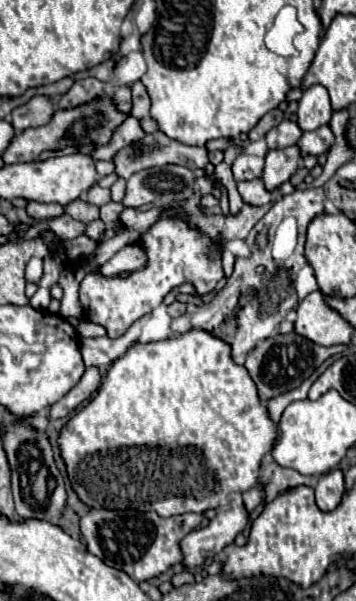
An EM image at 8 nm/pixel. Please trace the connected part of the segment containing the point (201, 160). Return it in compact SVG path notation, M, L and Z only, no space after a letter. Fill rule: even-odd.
M155 131L145 135L141 141L121 149L113 161L117 165L115 169L117 175L123 179L129 179L137 171L143 171L155 165L167 165L167 163L183 165L195 171L207 165L207 149L177 143L175 139L161 135L161 131Z

